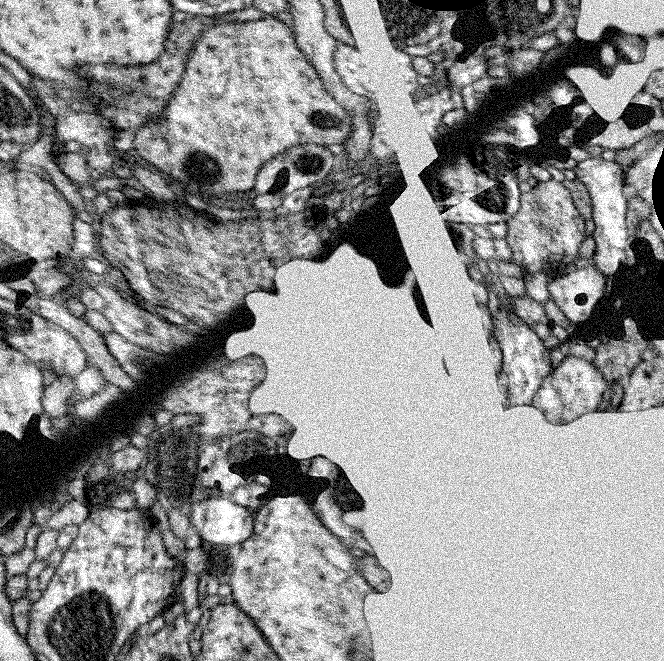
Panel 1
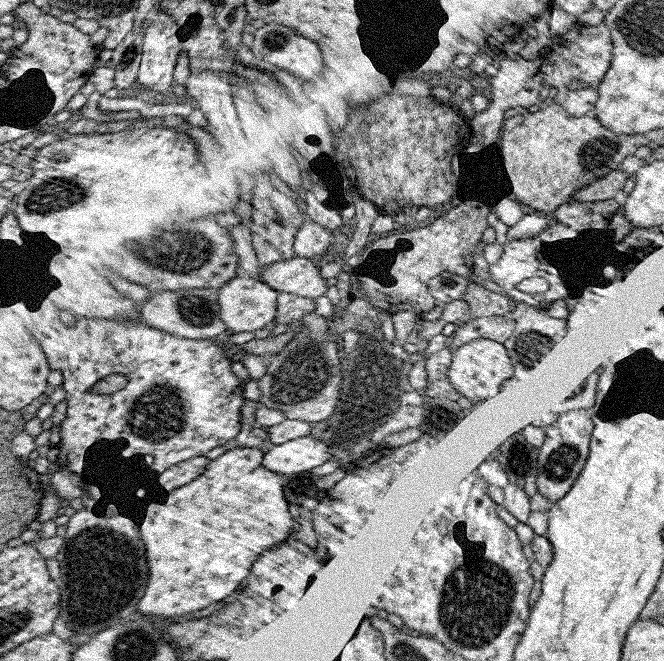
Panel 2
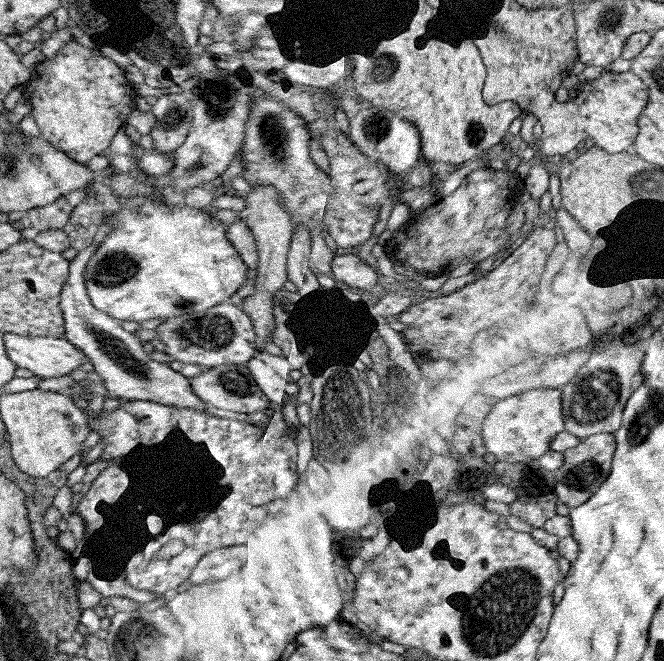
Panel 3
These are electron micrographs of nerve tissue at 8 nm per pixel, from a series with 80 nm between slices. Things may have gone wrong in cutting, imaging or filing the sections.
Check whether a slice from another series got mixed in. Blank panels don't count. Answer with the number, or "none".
none

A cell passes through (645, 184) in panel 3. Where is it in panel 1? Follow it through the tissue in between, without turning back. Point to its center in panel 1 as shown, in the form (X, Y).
(26, 212)

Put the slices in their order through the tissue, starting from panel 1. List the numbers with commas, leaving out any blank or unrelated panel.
1, 2, 3

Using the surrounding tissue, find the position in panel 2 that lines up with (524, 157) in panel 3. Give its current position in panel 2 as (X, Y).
(471, 102)

